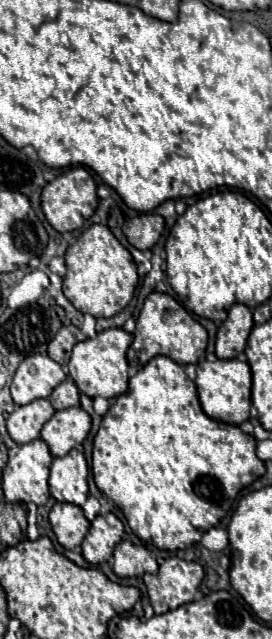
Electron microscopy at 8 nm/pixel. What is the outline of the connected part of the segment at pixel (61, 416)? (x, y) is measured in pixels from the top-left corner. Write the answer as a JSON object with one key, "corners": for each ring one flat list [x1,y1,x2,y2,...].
{"corners":[[72,406,54,412,54,416,44,424,40,438,48,444,52,456,64,456,86,440,90,426,90,416,80,406]]}

